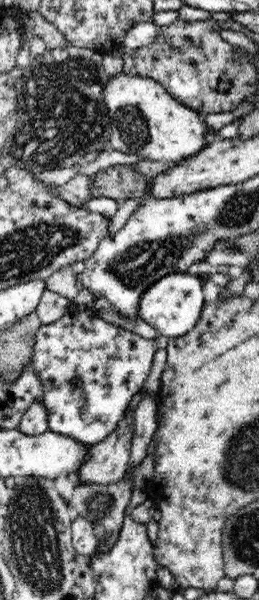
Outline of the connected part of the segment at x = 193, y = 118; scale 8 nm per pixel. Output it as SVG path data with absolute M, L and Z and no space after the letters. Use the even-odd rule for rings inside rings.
M122 70L117 75L111 76L107 85L103 88L102 98L112 122L108 146L115 151L136 154L144 160L162 161L172 165L197 155L197 152L209 146L206 138L209 132L216 136L214 131L205 124L203 113L179 103L179 100L169 95L167 90L157 80L144 78L137 73L130 74Z

